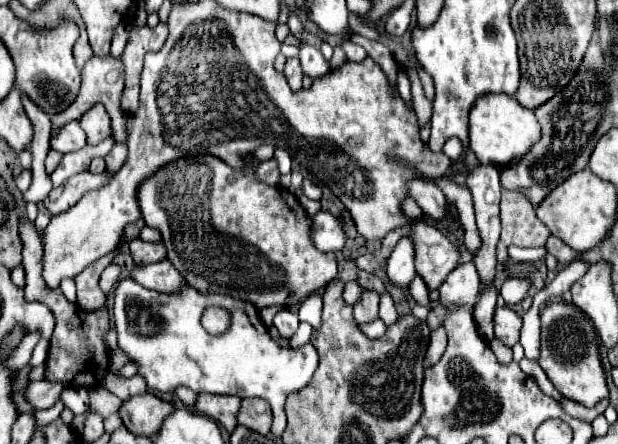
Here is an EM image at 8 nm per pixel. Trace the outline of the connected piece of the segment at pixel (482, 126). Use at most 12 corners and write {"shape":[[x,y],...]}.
{"shape":[[484,94],[470,108],[470,150],[508,166],[540,138],[514,96]]}

